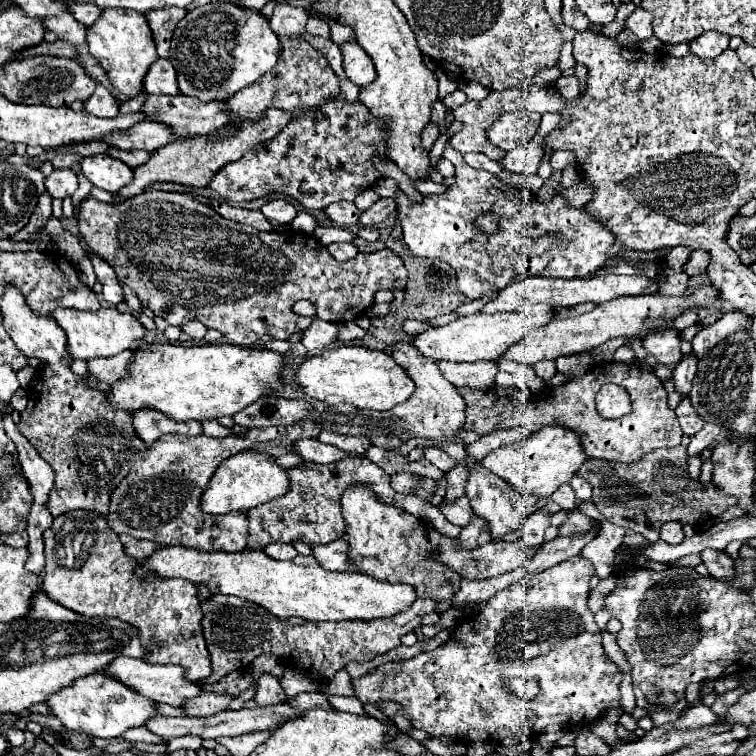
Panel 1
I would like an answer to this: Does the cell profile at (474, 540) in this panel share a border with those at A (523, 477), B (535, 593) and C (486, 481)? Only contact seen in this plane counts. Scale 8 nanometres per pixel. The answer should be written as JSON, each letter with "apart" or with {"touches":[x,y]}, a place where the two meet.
{"A":"apart","B":"apart","C":{"touches":[484,523]}}

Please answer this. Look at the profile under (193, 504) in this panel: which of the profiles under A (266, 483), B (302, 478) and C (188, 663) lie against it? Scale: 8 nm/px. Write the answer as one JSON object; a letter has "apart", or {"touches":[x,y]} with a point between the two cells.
{"A":{"touches":[207,485]},"B":{"touches":[247,529]},"C":{"touches":[109,527]}}

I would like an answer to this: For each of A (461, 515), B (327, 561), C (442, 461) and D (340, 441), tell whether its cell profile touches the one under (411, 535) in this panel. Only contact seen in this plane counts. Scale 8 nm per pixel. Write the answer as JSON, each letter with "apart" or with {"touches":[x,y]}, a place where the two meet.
{"A":"apart","B":{"touches":[347,553]},"C":"apart","D":"apart"}

